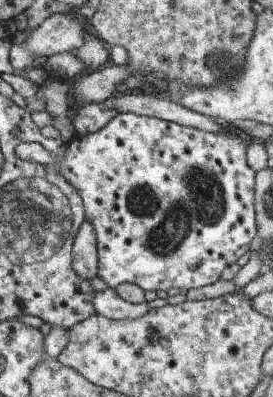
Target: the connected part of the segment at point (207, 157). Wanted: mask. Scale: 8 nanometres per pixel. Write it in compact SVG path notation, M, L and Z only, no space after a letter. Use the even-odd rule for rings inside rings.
M118 113L102 130L75 135L67 143L64 156L54 156L43 144L33 142L18 146L16 155L56 166L80 196L85 221L96 236L96 277L112 289L121 283L133 283L144 291L157 293L170 288L190 290L214 284L224 268L252 249L256 237L255 173L247 164L249 143L250 139L240 132L214 134L156 117Z

